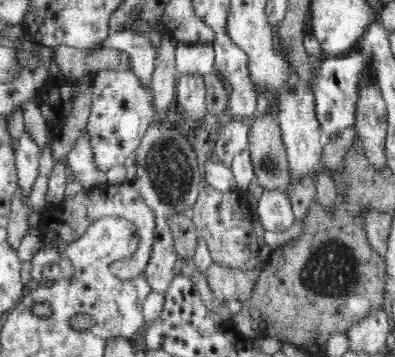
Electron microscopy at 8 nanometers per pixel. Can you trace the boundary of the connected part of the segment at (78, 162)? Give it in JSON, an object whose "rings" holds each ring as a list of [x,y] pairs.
{"rings":[[[87,131],[70,149],[64,162],[68,163],[68,169],[76,181],[81,181],[84,188],[94,188],[107,183],[106,174],[96,166],[92,146],[89,142]]]}

